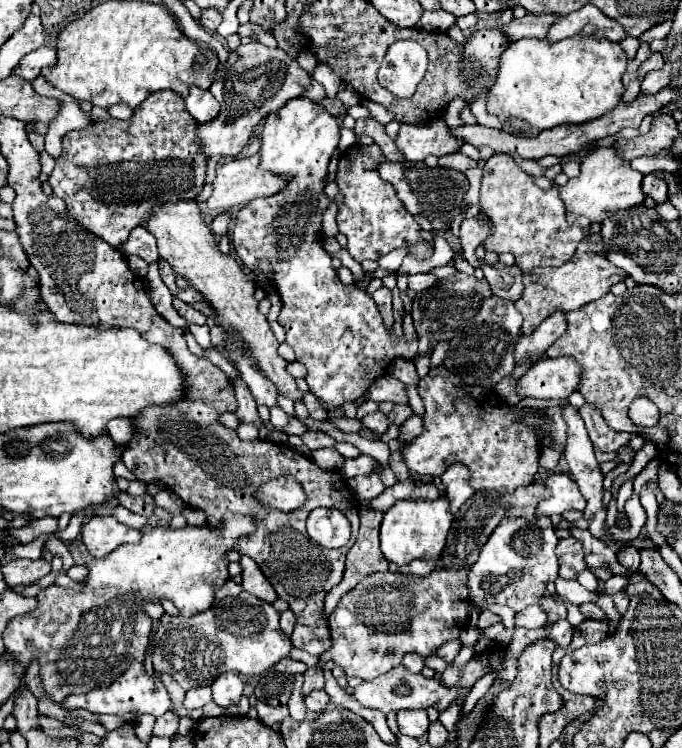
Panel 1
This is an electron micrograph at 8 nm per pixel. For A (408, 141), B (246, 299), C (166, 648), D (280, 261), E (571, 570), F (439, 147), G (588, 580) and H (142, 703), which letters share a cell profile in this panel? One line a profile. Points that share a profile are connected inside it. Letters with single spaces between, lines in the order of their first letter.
A F
B
C
D
E
G
H

